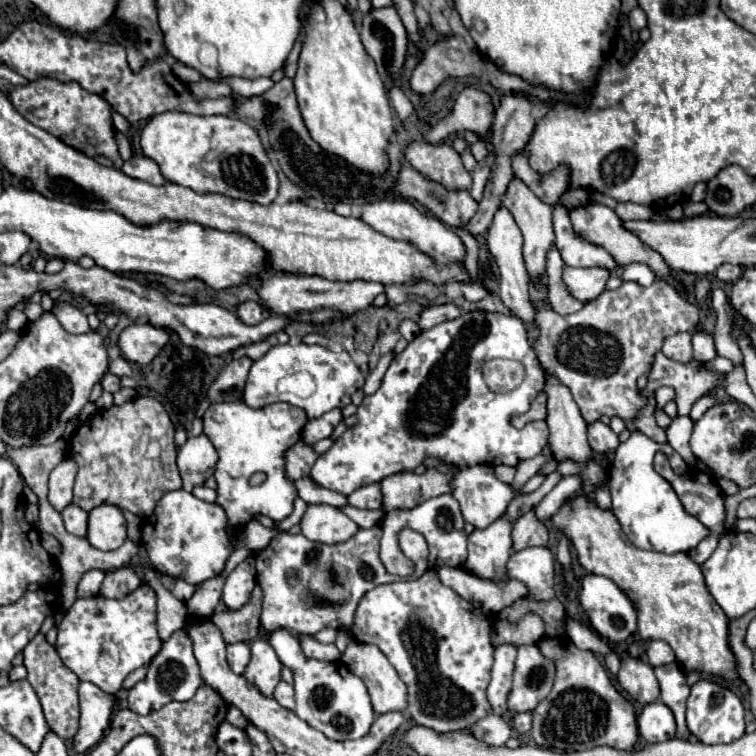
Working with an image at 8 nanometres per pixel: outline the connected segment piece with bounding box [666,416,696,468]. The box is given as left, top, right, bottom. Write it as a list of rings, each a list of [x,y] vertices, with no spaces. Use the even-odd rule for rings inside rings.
[[[680,416],[680,418],[674,418],[670,428],[666,430],[668,434],[668,444],[684,458],[684,462],[690,466],[690,468],[696,468],[696,458],[690,450],[690,434],[692,434],[692,420],[688,416]]]

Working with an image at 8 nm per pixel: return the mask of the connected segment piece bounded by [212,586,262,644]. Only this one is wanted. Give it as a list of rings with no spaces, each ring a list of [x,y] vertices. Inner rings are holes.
[[[256,586],[250,602],[244,608],[234,612],[226,610],[226,612],[214,614],[212,622],[220,628],[226,644],[254,640],[260,628],[260,620],[258,620],[260,610],[262,610],[262,592],[260,592],[260,586]]]

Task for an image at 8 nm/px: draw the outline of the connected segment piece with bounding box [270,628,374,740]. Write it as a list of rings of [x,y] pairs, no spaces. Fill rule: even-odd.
[[[280,628],[270,634],[270,644],[276,650],[280,662],[294,672],[294,690],[296,690],[296,716],[308,722],[312,728],[322,732],[330,740],[356,740],[362,738],[372,722],[374,710],[364,682],[354,676],[342,662],[320,662],[306,658],[300,650],[298,638]]]

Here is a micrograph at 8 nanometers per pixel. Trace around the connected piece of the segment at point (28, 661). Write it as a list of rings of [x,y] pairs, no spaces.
[[[38,632],[32,638],[32,642],[24,648],[24,666],[28,670],[26,680],[36,690],[50,728],[62,740],[74,738],[74,734],[78,732],[78,716],[80,716],[80,706],[78,706],[78,682],[80,680],[78,680],[78,676],[70,668],[64,668],[64,662],[60,660],[56,648],[46,642],[42,632]]]

